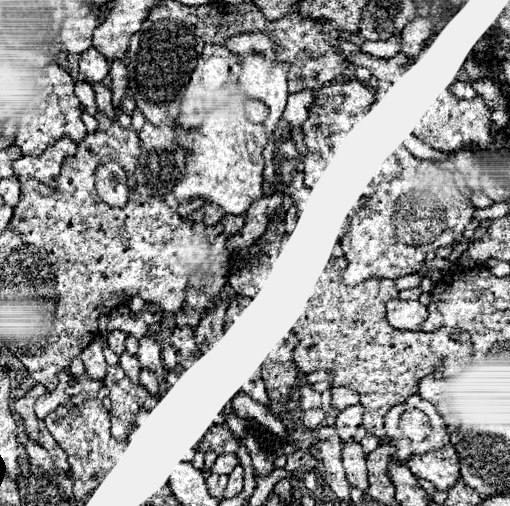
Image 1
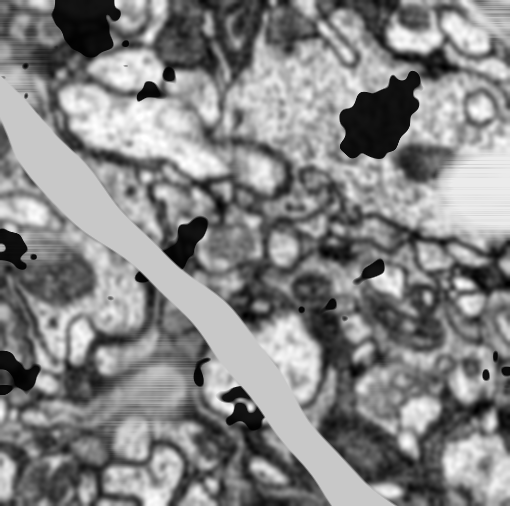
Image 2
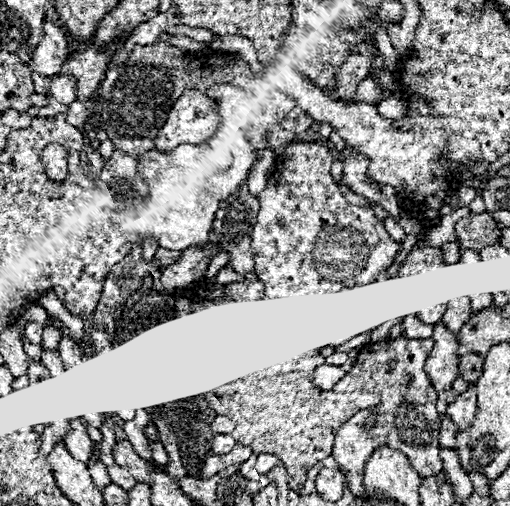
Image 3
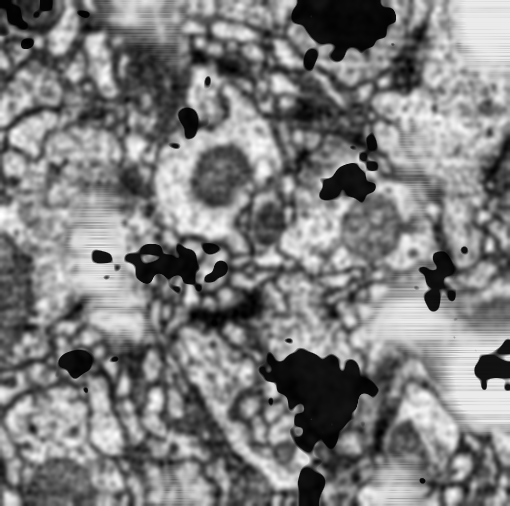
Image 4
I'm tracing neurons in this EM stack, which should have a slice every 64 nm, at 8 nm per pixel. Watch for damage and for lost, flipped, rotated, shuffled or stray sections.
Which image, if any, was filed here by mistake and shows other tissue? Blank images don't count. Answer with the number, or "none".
2

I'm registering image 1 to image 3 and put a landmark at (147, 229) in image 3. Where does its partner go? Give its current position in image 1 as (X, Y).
(203, 199)

